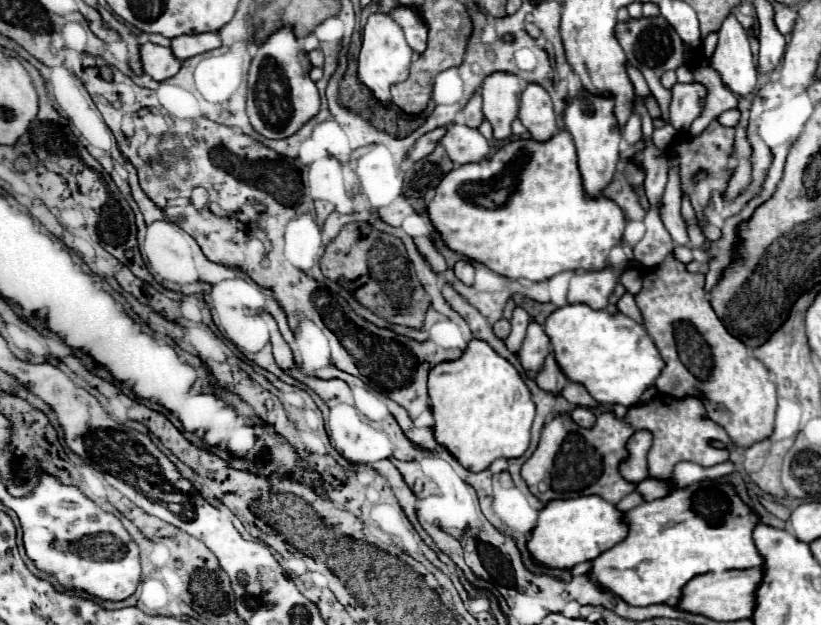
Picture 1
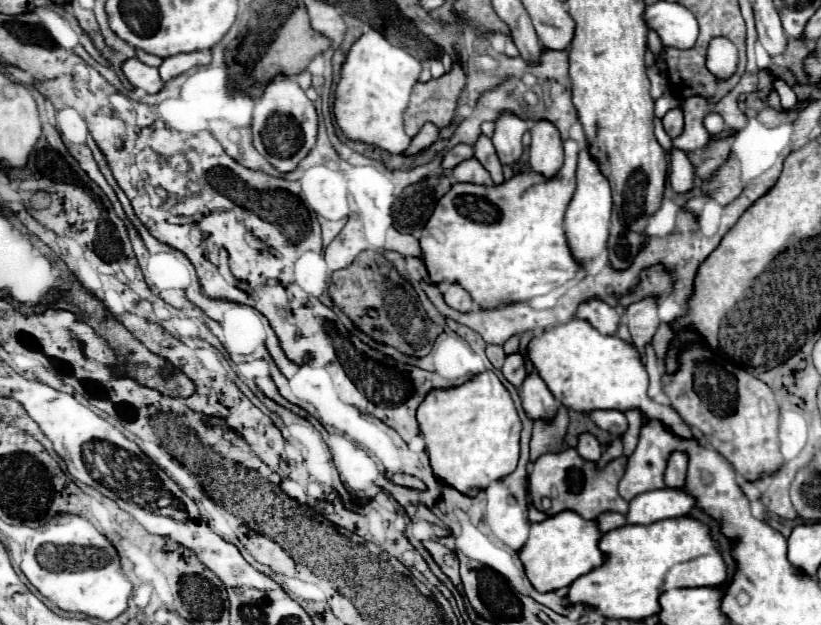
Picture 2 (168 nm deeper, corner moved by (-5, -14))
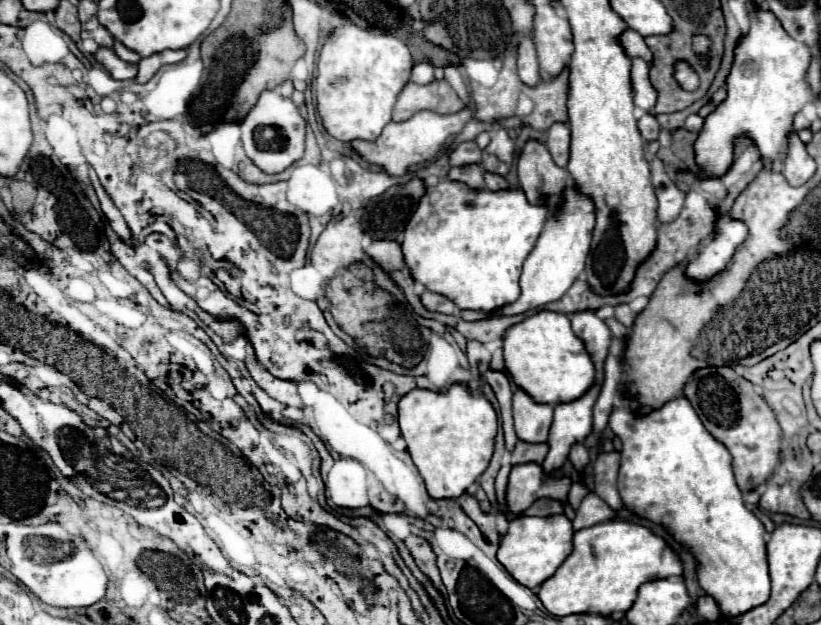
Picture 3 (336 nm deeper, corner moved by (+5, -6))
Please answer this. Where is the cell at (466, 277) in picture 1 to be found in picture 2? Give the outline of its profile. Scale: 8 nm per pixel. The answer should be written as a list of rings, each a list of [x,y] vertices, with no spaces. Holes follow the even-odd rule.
[[[449,285],[449,287],[443,291],[443,301],[445,301],[449,307],[453,307],[453,309],[457,309],[457,311],[461,311],[461,313],[475,311],[473,299],[471,299],[469,293],[467,293],[463,287],[459,287],[459,285]]]

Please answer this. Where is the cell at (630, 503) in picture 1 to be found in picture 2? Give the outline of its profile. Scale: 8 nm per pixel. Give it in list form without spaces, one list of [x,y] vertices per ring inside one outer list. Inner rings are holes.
[[[605,511],[605,513],[599,515],[595,521],[597,521],[601,533],[607,533],[607,531],[617,529],[617,527],[623,527],[623,525],[627,523],[627,519],[625,519],[621,513],[615,513],[615,511]]]

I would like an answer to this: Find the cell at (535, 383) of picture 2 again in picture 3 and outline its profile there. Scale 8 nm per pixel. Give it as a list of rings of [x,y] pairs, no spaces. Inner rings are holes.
[[[517,389],[513,395],[513,419],[517,437],[527,443],[545,441],[553,421],[553,411],[553,405],[537,403],[527,391]]]

